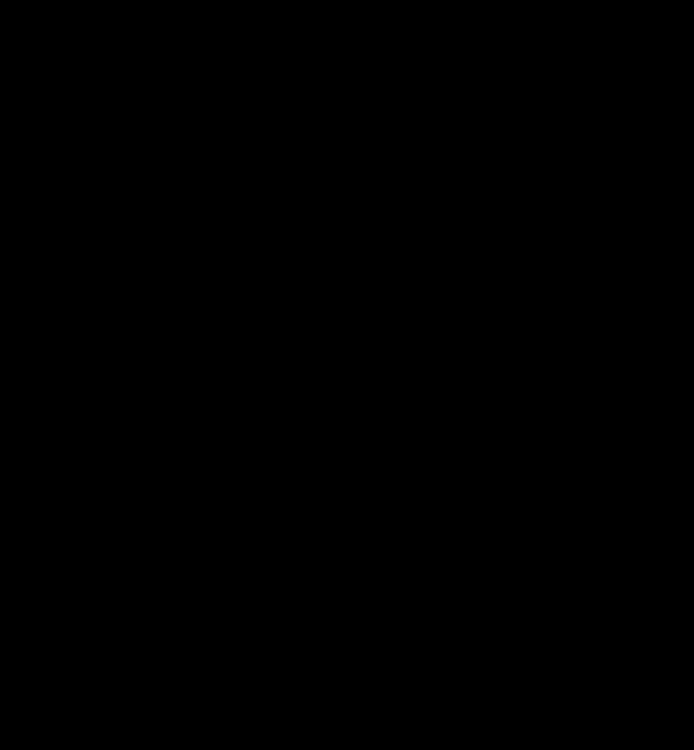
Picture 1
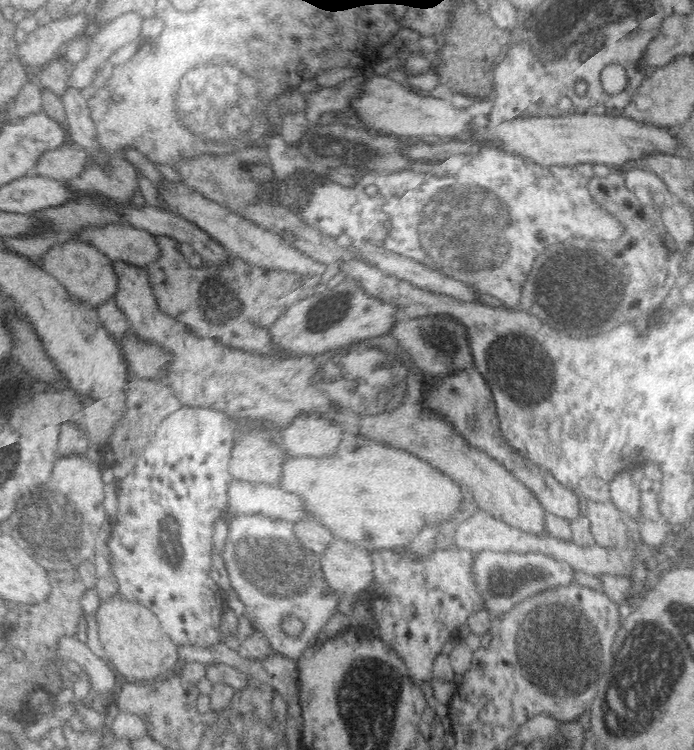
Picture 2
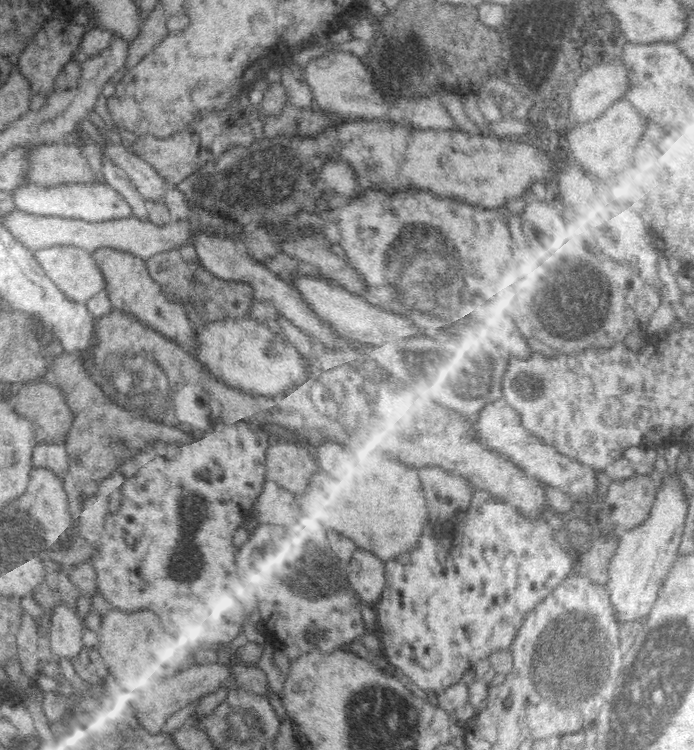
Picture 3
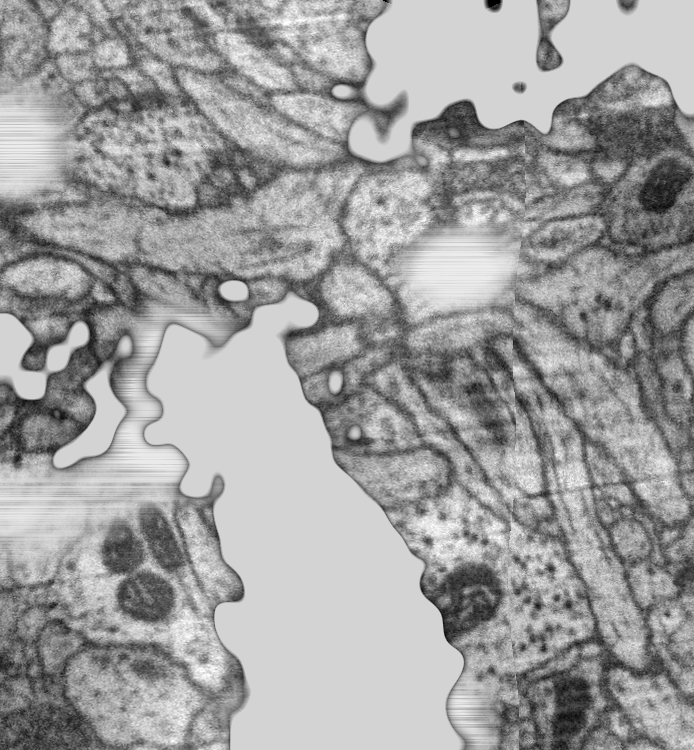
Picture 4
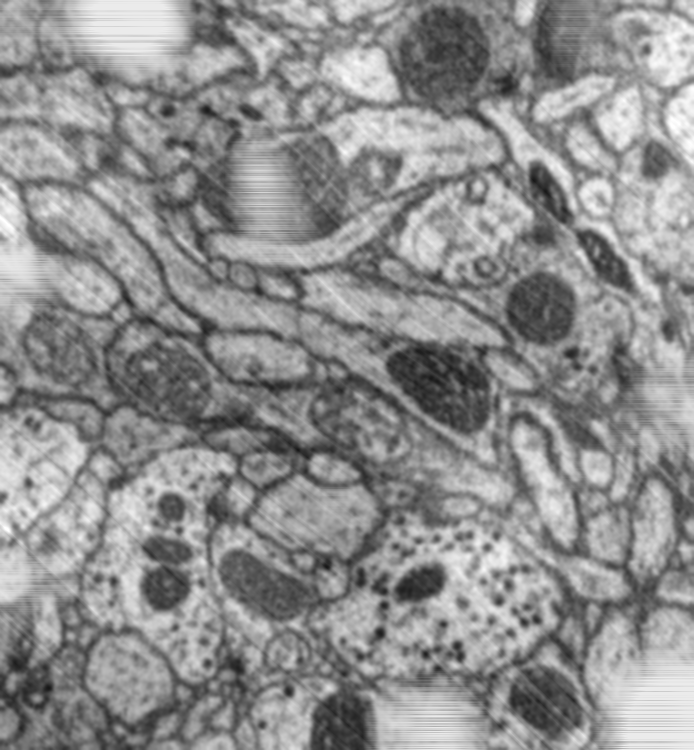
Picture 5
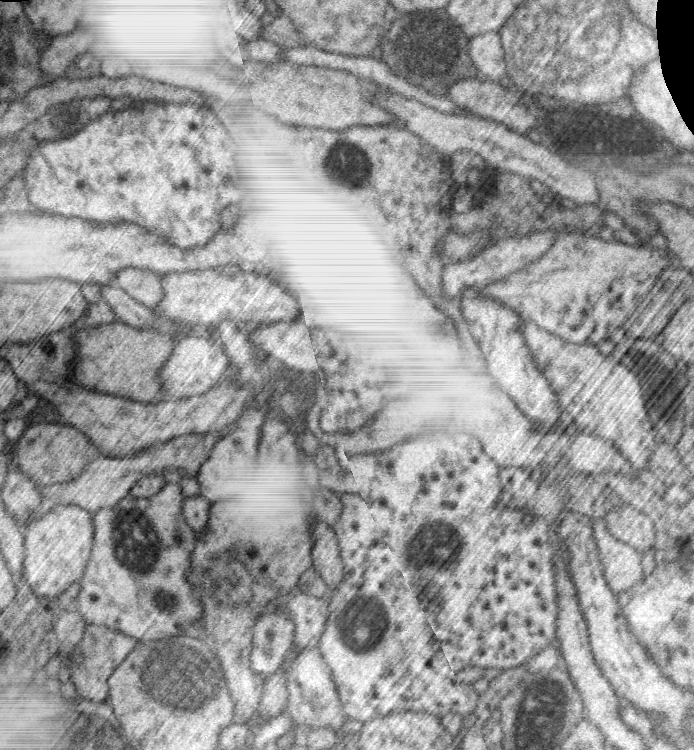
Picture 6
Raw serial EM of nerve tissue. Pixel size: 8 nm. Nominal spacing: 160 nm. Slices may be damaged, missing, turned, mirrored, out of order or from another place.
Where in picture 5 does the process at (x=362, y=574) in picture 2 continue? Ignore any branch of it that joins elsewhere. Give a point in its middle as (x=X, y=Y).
(x=332, y=577)

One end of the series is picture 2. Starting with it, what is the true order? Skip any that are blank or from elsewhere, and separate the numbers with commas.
2, 3, 5, 4, 6

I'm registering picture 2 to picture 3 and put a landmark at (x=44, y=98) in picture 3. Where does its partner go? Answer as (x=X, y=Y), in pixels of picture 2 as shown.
(x=27, y=105)

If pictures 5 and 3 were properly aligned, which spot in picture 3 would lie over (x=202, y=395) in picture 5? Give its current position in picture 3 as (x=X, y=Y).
(x=169, y=395)

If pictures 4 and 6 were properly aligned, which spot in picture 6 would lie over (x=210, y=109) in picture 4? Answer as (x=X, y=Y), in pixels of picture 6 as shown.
(x=227, y=108)

